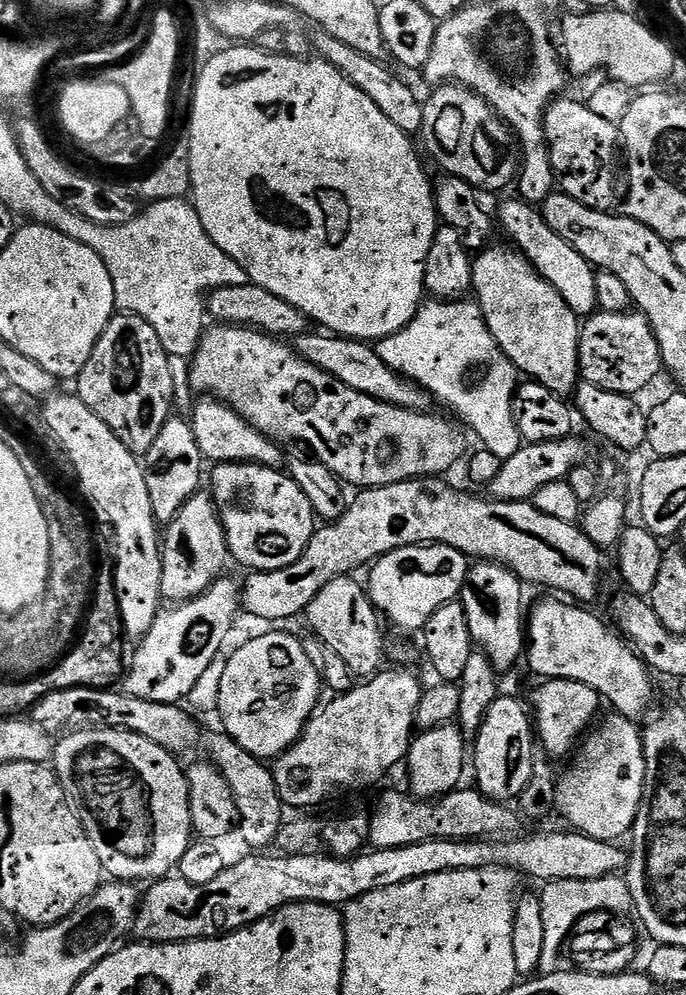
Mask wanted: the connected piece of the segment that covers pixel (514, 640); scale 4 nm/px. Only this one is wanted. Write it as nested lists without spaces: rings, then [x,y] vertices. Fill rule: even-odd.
[[[486,560],[473,563],[469,567],[458,597],[459,604],[466,612],[466,626],[470,628],[473,645],[488,656],[500,674],[510,671],[515,666],[516,659],[519,656],[521,659],[522,656],[524,591],[525,585],[513,572],[509,572],[495,560]]]

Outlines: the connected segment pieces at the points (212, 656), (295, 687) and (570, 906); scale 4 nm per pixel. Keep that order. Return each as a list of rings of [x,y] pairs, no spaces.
[[[227,578],[215,580],[201,596],[186,600],[162,610],[154,618],[150,630],[139,641],[136,653],[131,653],[123,691],[134,698],[159,704],[180,704],[187,701],[198,678],[220,656],[220,647],[226,634],[231,633],[236,617],[242,612],[238,584]]]
[[[273,630],[265,637],[247,642],[233,656],[227,657],[222,674],[218,716],[224,719],[223,731],[243,748],[250,750],[250,754],[261,758],[275,758],[299,740],[300,733],[321,703],[320,692],[322,693],[320,670],[308,657],[305,641],[300,641],[288,632]]]
[[[621,875],[604,876],[602,879],[566,879],[547,881],[543,885],[543,892],[539,893],[541,902],[542,923],[544,925],[544,948],[539,967],[539,973],[562,972],[567,969],[567,959],[561,957],[566,950],[577,922],[592,912],[606,911],[613,914],[626,914],[633,907],[633,898],[627,879]]]

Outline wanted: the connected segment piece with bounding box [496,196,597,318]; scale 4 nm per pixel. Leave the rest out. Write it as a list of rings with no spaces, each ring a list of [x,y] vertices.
[[[514,196],[506,199],[496,214],[499,225],[501,222],[514,240],[513,245],[527,257],[535,271],[558,290],[576,316],[586,318],[593,315],[597,311],[597,280],[592,264],[586,262],[582,254],[574,250],[561,235],[554,233],[535,205]]]

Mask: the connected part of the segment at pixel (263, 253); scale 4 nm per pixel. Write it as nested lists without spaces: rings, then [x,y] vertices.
[[[231,46],[224,53],[218,54],[216,58],[211,58],[210,62],[198,72],[196,77],[198,78],[196,80],[196,97],[192,100],[192,121],[188,124],[188,137],[186,137],[188,157],[190,158],[190,174],[192,175],[190,200],[191,203],[196,205],[196,213],[198,218],[202,218],[202,226],[206,226],[206,234],[210,234],[210,238],[214,238],[214,246],[218,246],[218,250],[226,250],[226,254],[230,254],[230,258],[234,258],[234,262],[238,262],[238,266],[242,266],[242,270],[246,270],[251,283],[270,290],[270,294],[278,294],[278,298],[282,298],[286,302],[290,302],[290,306],[302,310],[309,321],[316,323],[317,320],[321,324],[317,325],[329,333],[337,336],[347,336],[350,340],[375,342],[385,340],[387,336],[392,336],[394,333],[404,329],[415,318],[416,312],[420,309],[420,305],[425,299],[426,256],[430,254],[430,244],[434,242],[434,234],[438,227],[434,180],[431,175],[428,177],[428,172],[424,169],[424,164],[420,161],[420,156],[416,153],[415,146],[412,145],[413,137],[407,132],[398,130],[398,126],[394,126],[394,122],[390,122],[390,118],[386,118],[386,114],[382,114],[382,110],[378,110],[378,106],[374,106],[371,98],[366,94],[362,94],[362,90],[358,90],[358,86],[354,86],[349,82],[333,64],[328,64],[319,58],[299,60],[293,56],[263,52],[253,46]]]

